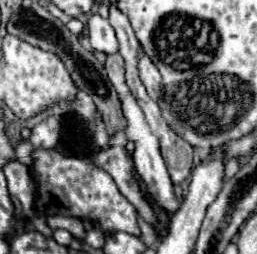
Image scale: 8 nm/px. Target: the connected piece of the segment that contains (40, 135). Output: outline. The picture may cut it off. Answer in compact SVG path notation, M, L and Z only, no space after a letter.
M48 117L48 119L44 119L32 127L30 143L34 147L52 149L52 147L56 147L58 139L60 139L60 121L56 117Z

